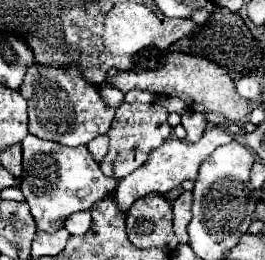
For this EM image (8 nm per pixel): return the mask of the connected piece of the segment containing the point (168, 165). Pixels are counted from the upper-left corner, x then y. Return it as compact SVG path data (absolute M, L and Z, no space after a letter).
M206 129L206 133L202 135L202 139L198 143L188 143L184 139L168 139L166 143L162 143L162 147L158 147L158 151L152 151L148 161L138 167L136 171L132 171L128 177L124 177L118 185L118 189L114 191L114 201L118 205L120 211L128 213L128 209L132 207L132 203L148 193L168 193L170 189L174 189L176 185L180 185L184 179L196 179L198 175L198 167L200 163L220 145L226 145L232 141L232 135L224 129Z

